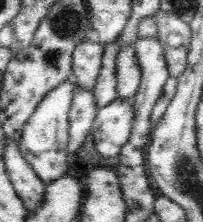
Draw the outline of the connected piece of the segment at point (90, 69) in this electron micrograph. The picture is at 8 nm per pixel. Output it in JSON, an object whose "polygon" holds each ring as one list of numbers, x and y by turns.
{"polygon":[[84,40,79,43,72,56,72,74,75,84,85,90,95,90,95,82,101,70,104,45]]}

